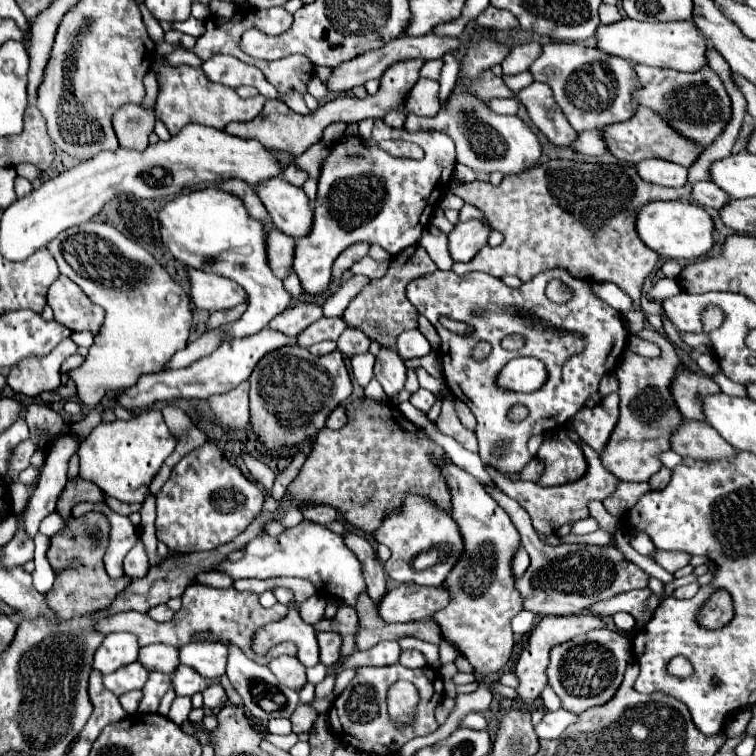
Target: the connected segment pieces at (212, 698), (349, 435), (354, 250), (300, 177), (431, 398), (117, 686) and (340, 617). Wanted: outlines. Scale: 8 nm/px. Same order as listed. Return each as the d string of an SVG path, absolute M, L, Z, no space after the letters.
M209 685L205 691L203 691L203 707L207 711L213 711L213 709L219 709L227 703L227 695L223 691L221 685Z
M361 397L347 403L345 409L347 425L337 431L319 431L311 455L297 479L287 487L283 497L285 505L327 503L335 507L349 525L367 535L371 535L391 511L399 509L407 495L429 497L439 509L451 513L451 493L437 463L449 463L451 459L441 445L433 443L425 431L407 421L391 403Z
M355 243L351 247L347 247L337 259L335 259L335 265L333 265L333 279L339 279L353 263L357 263L361 257L365 257L369 251L369 245L367 243Z
M293 162L289 163L285 168L285 173L283 173L283 179L289 181L291 185L297 185L297 187L301 187L307 181L307 177L309 175L304 171L298 170Z
M419 389L419 391L415 391L415 393L411 395L409 401L411 401L413 407L421 409L423 413L427 413L427 411L431 409L431 405L435 403L435 395L433 395L431 391L427 391L427 389Z
M139 661L125 665L123 669L117 669L115 673L109 673L103 677L103 683L107 689L111 689L117 697L133 691L133 689L143 689L145 681L149 677L149 671L145 669L145 665L141 665Z
M343 605L337 609L335 619L321 619L313 625L313 629L319 631L337 631L343 635L343 653L341 659L351 655L351 651L355 649L355 631L357 631L357 613L355 609Z

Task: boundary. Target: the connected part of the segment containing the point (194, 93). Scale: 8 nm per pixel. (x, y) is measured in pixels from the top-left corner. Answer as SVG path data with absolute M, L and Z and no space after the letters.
M157 57L157 61L153 63L153 71L161 87L161 93L157 95L157 103L155 103L155 115L167 125L171 135L177 135L189 123L223 129L231 121L251 121L263 109L263 103L265 103L263 95L257 95L253 99L241 99L231 87L209 81L203 69L189 67L189 65L169 67L169 65L163 65L161 59L163 57Z

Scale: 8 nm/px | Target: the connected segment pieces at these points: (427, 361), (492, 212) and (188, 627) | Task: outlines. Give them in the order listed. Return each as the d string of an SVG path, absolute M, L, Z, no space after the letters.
M429 353L429 355L421 357L421 359L405 361L405 365L407 365L407 367L423 367L423 369L427 369L427 373L433 375L433 377L441 377L441 375L443 375L443 367L441 367L439 355L435 355L435 353Z
M709 49L707 59L709 67L719 75L731 97L731 121L727 123L727 129L723 129L723 133L719 133L719 137L701 153L695 165L689 167L689 183L685 187L669 189L645 183L633 165L575 163L565 159L555 159L535 165L521 175L505 177L497 187L483 181L459 183L451 187L451 191L465 203L481 209L493 229L505 239L499 247L483 247L469 263L453 263L451 271L455 275L483 271L493 277L515 275L521 281L531 281L537 273L561 267L583 281L611 281L621 287L633 303L639 303L643 281L659 261L659 255L653 249L647 249L635 233L635 217L639 209L651 201L689 199L691 185L695 181L709 181L711 163L731 155L731 147L745 119L745 97L737 89L727 61L723 61L715 49Z
M189 585L181 596L182 606L175 613L175 617L169 623L155 623L149 615L141 615L135 611L129 613L119 613L113 615L105 621L99 621L97 629L101 633L113 633L113 631L129 631L133 635L139 637L139 645L151 645L151 643L167 643L173 647L183 647L191 641L211 641L211 643L231 643L235 647L239 647L243 653L247 653L247 657L251 657L253 661L261 661L263 665L269 665L271 659L279 657L279 655L297 655L297 645L287 641L277 645L275 649L271 649L265 657L259 657L251 651L251 637L253 633L271 623L271 621L279 621L287 615L287 607L277 603L271 609L265 609L259 605L259 597L251 591L235 591L233 587L229 589L213 589L213 587L205 587L205 585Z

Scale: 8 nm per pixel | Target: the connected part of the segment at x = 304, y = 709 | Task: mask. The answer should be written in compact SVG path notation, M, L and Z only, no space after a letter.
M299 705L295 709L295 715L291 715L293 731L295 733L307 733L315 725L317 717L319 717L319 713L311 705Z

